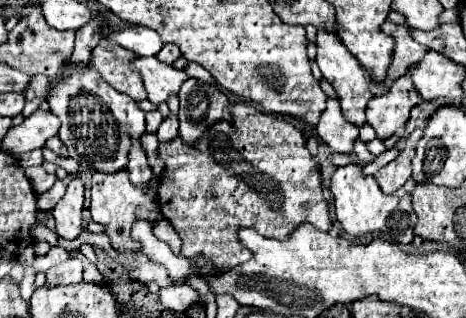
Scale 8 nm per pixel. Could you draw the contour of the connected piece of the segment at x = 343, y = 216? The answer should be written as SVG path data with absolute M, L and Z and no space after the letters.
M341 166L335 170L331 178L331 192L335 196L335 212L337 220L343 226L343 230L353 238L363 238L373 232L377 234L393 234L393 242L397 244L411 244L415 234L415 222L417 214L411 206L411 196L401 188L393 196L387 196L377 186L377 180L373 176L363 176L361 166Z

